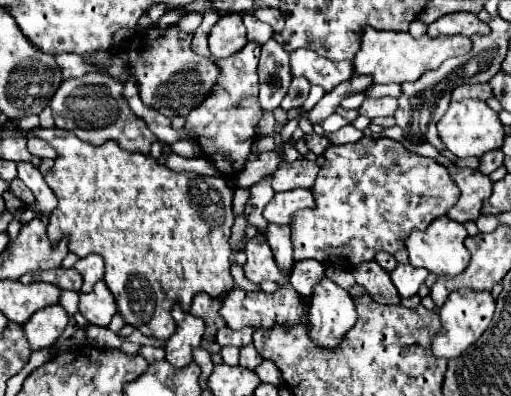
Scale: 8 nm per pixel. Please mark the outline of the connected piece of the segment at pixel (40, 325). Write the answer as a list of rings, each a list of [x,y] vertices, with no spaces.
[[[52,304],[46,306],[42,310],[38,310],[30,322],[24,324],[24,332],[26,338],[30,342],[32,350],[40,350],[40,348],[50,348],[56,338],[64,332],[64,328],[68,326],[68,314],[62,308],[62,304]]]

